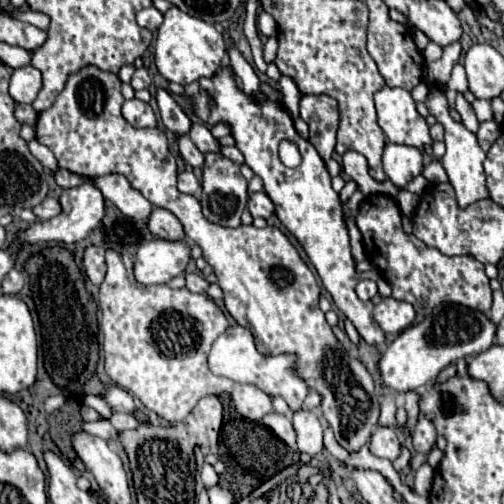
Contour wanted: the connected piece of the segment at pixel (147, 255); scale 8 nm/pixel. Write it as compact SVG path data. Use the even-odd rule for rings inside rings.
M154 238L140 246L134 262L134 274L140 284L166 284L182 274L190 262L190 244L186 240Z

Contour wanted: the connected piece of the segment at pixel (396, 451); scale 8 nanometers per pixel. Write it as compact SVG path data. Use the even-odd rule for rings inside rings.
M376 428L370 438L370 452L386 458L396 460L400 456L400 440L392 428Z

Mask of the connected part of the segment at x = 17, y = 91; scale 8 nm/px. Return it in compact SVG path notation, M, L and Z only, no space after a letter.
M22 66L12 72L10 96L16 102L32 104L42 88L42 74L34 66Z

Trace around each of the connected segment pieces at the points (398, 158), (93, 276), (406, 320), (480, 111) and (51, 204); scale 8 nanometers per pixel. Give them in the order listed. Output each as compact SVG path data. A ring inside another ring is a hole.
M388 142L384 146L384 172L400 188L422 172L422 150L406 144Z
M90 246L84 252L84 270L88 278L98 286L102 284L106 276L106 260L104 260L104 248L100 246Z
M390 296L390 298L382 298L374 306L374 316L384 332L398 334L412 324L414 308L408 302L402 302L402 300L396 300Z
M482 100L482 104L472 104L472 106L474 106L474 112L478 116L478 122L493 120L493 111L488 100Z
M46 198L42 204L34 206L32 212L34 212L40 220L48 220L48 218L58 216L58 212L60 212L60 204L58 204L58 200L54 200L54 198Z

